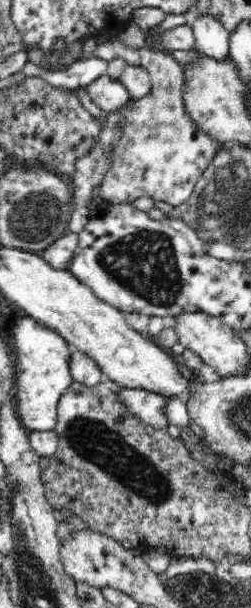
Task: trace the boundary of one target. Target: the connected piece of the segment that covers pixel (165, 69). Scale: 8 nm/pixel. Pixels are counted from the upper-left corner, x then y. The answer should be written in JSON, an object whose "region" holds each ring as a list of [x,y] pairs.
{"region":[[[119,36],[98,44],[94,53],[106,62],[120,57],[127,65],[141,66],[150,75],[152,83],[150,94],[132,102],[130,110],[123,112],[127,124],[114,150],[114,164],[99,188],[101,204],[126,204],[142,196],[174,208],[184,204],[192,196],[198,178],[211,163],[215,152],[224,144],[198,130],[185,115],[181,97],[185,78],[181,64],[162,52],[129,46]]]}

